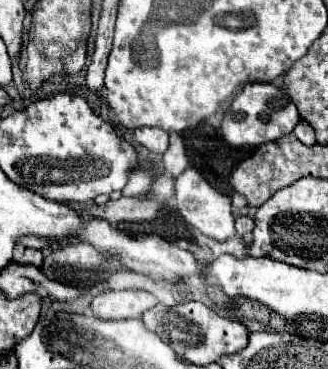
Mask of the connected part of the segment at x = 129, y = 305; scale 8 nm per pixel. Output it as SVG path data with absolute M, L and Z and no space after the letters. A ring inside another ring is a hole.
M107 291L93 299L93 315L99 319L141 317L157 305L157 297L147 291Z

